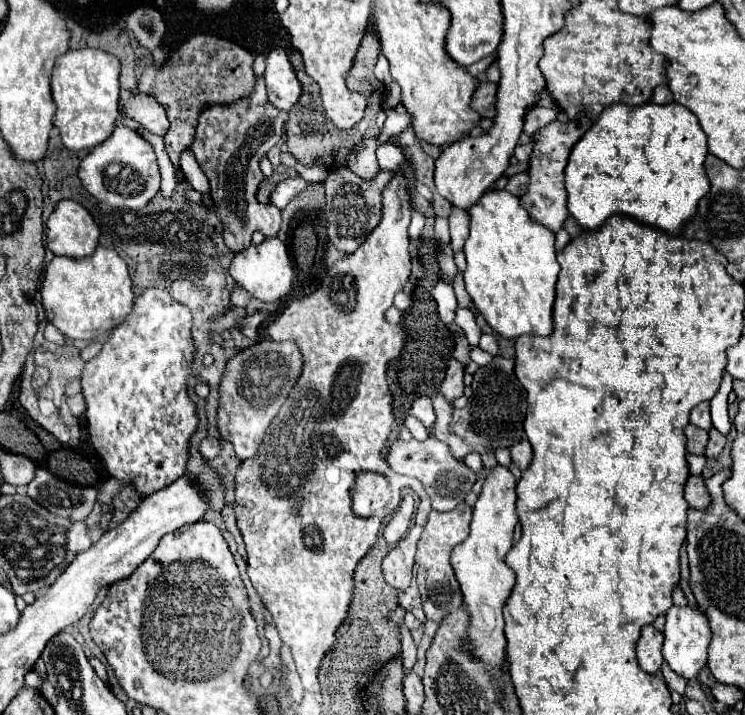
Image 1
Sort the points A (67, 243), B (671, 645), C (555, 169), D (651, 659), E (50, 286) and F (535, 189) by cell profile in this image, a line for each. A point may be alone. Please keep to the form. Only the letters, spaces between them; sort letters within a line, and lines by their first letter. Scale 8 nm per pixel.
A
B
C F
D
E

